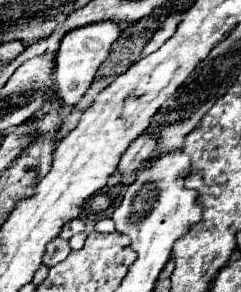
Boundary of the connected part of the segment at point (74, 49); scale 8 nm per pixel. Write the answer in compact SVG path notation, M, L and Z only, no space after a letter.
M99 20L81 28L75 28L71 32L67 32L61 40L61 46L57 50L55 62L57 62L57 70L55 70L55 80L57 80L57 96L63 104L77 104L83 94L87 92L87 88L91 86L99 66L105 62L105 58L109 56L111 44L123 34L123 30L129 26L129 22L117 22L117 20Z

